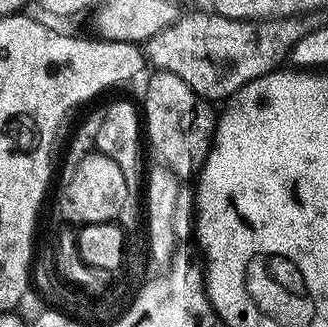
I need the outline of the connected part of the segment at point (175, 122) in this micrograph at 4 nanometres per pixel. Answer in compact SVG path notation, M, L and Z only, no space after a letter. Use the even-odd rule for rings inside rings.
M150 72L149 86L145 89L145 109L143 105L143 129L147 141L165 156L164 164L178 178L185 179L189 172L200 170L213 148L215 132L214 106L200 97L183 79L170 73Z

